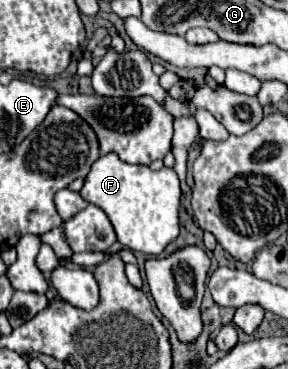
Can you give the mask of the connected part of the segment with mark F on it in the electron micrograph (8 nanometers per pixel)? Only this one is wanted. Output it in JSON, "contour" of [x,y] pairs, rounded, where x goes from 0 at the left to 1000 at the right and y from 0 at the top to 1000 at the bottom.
{"contour":[[[361,417],[319,444],[278,526],[375,580],[410,634],[410,656],[451,678],[549,694],[625,634],[618,569],[632,515],[625,488],[597,455],[569,450],[542,466],[493,444],[424,439],[410,417]]]}

